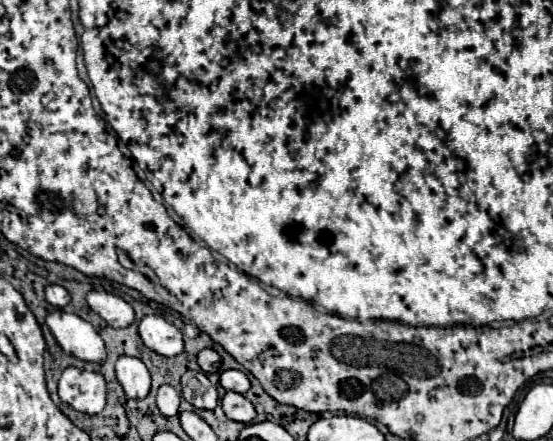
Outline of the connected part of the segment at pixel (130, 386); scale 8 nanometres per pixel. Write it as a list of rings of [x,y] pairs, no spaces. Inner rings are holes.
[[[120,356],[116,362],[116,378],[128,398],[146,398],[150,392],[150,372],[140,358]]]

